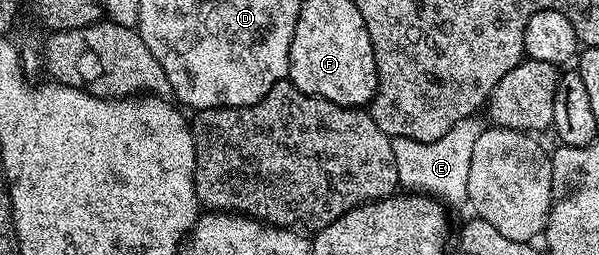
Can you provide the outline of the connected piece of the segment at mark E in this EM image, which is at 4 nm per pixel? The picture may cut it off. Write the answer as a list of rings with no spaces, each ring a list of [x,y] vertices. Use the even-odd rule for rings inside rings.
[[[469,116],[453,125],[441,138],[427,143],[414,138],[392,138],[392,152],[395,156],[396,172],[404,190],[434,195],[450,208],[470,206],[467,193],[468,174],[471,171],[472,150],[484,131],[480,118]]]

